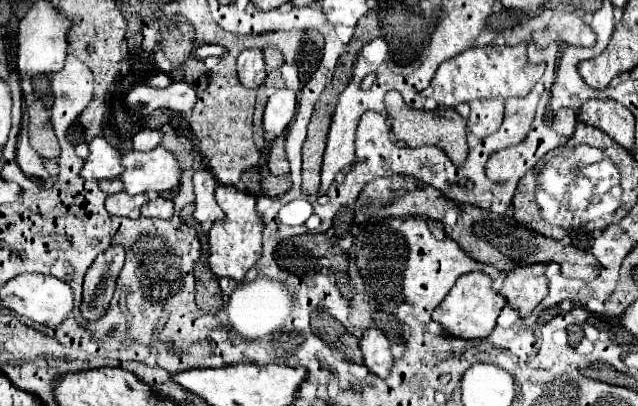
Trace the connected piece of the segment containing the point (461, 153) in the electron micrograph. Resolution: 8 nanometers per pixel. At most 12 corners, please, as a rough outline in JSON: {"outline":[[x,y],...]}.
{"outline":[[388,91],[386,113],[408,147],[436,145],[454,165],[468,157],[456,109],[412,109]]}

